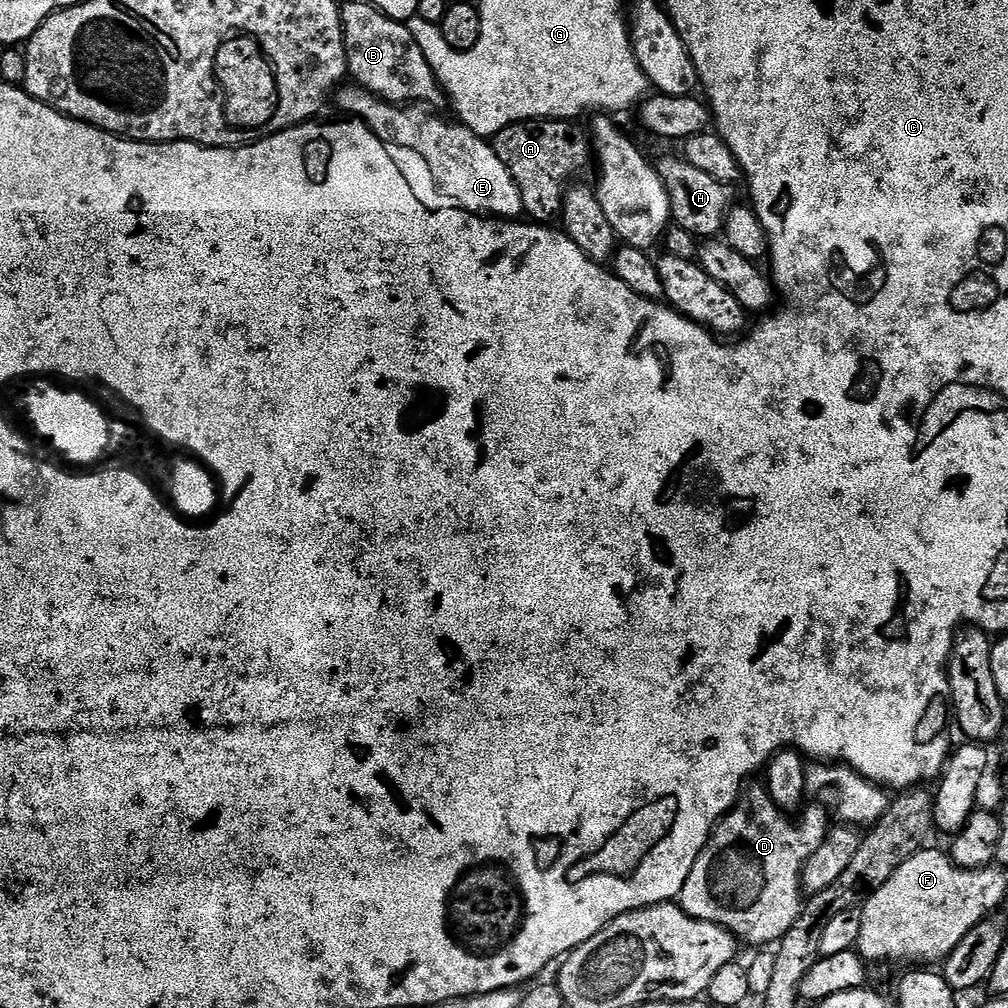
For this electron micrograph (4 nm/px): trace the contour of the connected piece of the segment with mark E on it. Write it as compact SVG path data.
M344 86L335 93L334 101L344 112L349 112L349 117L355 118L359 123L366 125L374 134L393 141L398 146L406 146L414 150L425 160L426 166L430 168L430 174L434 174L434 182L442 194L457 203L465 212L483 214L488 218L517 219L524 212L521 194L518 191L517 183L510 176L509 170L503 165L498 154L492 149L491 143L485 137L474 134L465 124L451 122L447 124L440 116L431 116L429 109L424 106L401 106L399 104L388 104L380 100L373 92L367 92L359 86Z

